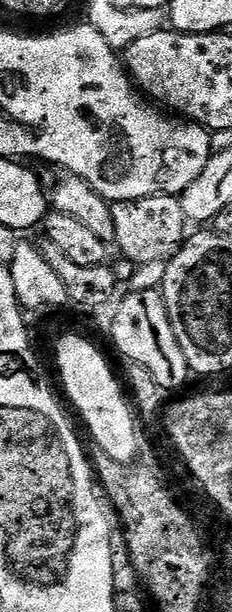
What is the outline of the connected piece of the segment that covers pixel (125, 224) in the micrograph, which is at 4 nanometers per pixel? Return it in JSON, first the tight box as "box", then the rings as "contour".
{"box":[111,196,189,265],"contour":[[[146,196],[140,200],[117,200],[111,204],[114,243],[119,244],[121,256],[137,265],[145,262],[168,261],[180,248],[188,235],[189,221],[181,210],[179,196]]]}

